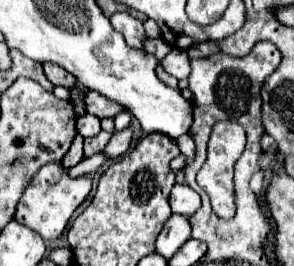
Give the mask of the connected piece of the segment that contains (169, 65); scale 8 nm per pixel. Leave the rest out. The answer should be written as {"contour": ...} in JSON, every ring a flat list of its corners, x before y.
{"contour":[[172,49,164,61,160,61,164,65,164,69,174,75,176,79,186,79,188,73,190,73,190,57,186,51,182,49]]}

